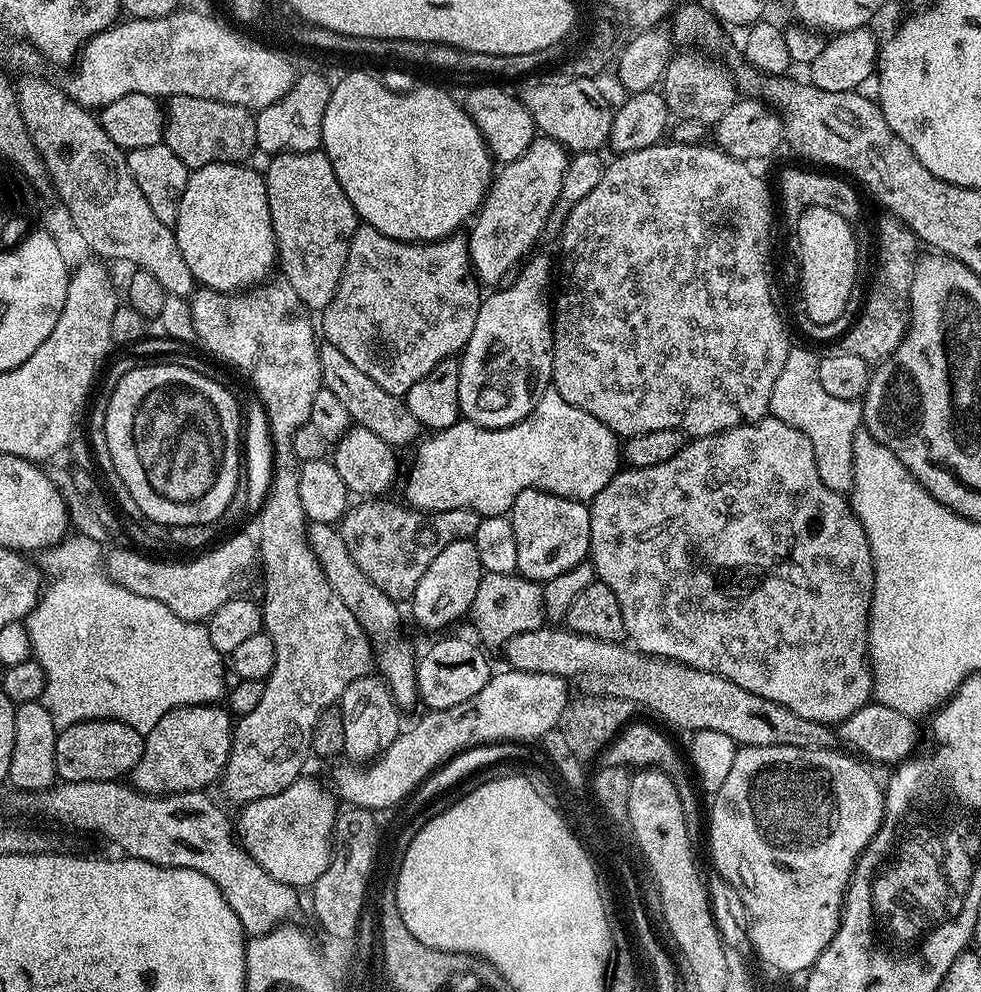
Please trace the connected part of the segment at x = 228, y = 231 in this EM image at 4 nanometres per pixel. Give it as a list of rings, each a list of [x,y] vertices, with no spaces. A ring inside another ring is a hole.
[[[247,163],[195,169],[182,194],[174,231],[178,250],[182,250],[197,285],[216,292],[239,294],[254,288],[265,283],[273,275],[272,267],[277,267],[276,235],[270,222],[264,177]]]

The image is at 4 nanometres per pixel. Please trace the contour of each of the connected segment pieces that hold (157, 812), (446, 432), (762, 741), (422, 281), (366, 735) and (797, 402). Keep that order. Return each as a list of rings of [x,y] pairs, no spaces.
[[[65,780],[53,784],[45,792],[21,792],[13,795],[12,808],[16,812],[37,812],[40,816],[53,816],[54,819],[61,820],[64,824],[70,824],[74,828],[82,828],[86,832],[98,832],[100,835],[105,836],[106,839],[113,840],[121,848],[121,853],[124,856],[133,856],[142,862],[154,862],[154,866],[185,868],[186,870],[198,870],[202,874],[206,874],[206,878],[210,878],[210,882],[214,882],[214,886],[218,886],[218,890],[222,890],[222,898],[226,898],[226,902],[230,902],[230,910],[234,910],[234,914],[238,914],[238,922],[243,926],[245,933],[249,937],[261,936],[270,930],[274,930],[279,925],[291,921],[293,919],[292,915],[296,912],[297,889],[270,878],[270,874],[266,874],[266,870],[262,870],[262,866],[258,866],[258,862],[254,862],[254,858],[248,856],[247,852],[240,847],[230,816],[228,820],[227,814],[207,796],[208,794],[207,791],[201,790],[199,792],[173,792],[170,796],[149,796],[148,793],[139,792],[129,783],[121,782],[120,780],[103,780],[102,782],[70,782]]]
[[[545,390],[533,403],[532,413],[516,424],[505,428],[483,428],[461,418],[454,426],[425,435],[415,445],[414,451],[416,461],[404,484],[404,496],[408,499],[405,501],[411,507],[419,508],[421,512],[469,508],[482,518],[511,513],[518,494],[527,488],[590,502],[622,468],[622,444],[610,426],[598,422],[594,414],[586,414],[586,410],[570,406],[570,402],[554,390]]]
[[[541,626],[510,638],[502,649],[502,655],[509,660],[511,667],[517,672],[537,672],[538,674],[554,674],[571,682],[581,684],[583,691],[589,696],[613,696],[626,698],[641,709],[649,708],[656,716],[661,716],[668,724],[676,728],[685,728],[688,734],[698,730],[718,730],[722,734],[734,738],[737,746],[798,746],[806,750],[836,750],[841,747],[837,731],[833,725],[822,722],[810,722],[810,718],[801,718],[794,710],[786,710],[778,702],[770,702],[770,698],[758,698],[758,694],[750,694],[750,690],[742,690],[742,686],[734,686],[726,678],[713,672],[703,672],[680,664],[676,660],[665,660],[662,656],[646,656],[631,646],[620,642],[599,640],[583,636],[577,632],[569,632],[567,627]]]
[[[361,223],[350,238],[340,285],[330,306],[324,309],[322,319],[325,330],[332,332],[336,328],[336,312],[343,308],[360,308],[360,353],[355,353],[354,359],[361,368],[372,370],[375,369],[376,356],[388,356],[396,348],[400,361],[393,366],[389,376],[377,375],[376,381],[391,396],[404,398],[410,386],[414,386],[418,378],[430,374],[438,362],[451,360],[463,353],[470,342],[470,334],[474,334],[481,299],[482,288],[473,273],[468,242],[463,235],[453,234],[444,240],[418,244],[411,240],[395,240],[374,230],[369,224]]]
[[[369,674],[350,682],[340,696],[338,706],[342,710],[343,732],[346,734],[343,755],[349,761],[371,762],[399,738],[402,710],[379,675]]]
[[[789,347],[786,366],[774,382],[774,394],[770,394],[770,412],[776,419],[802,430],[814,446],[814,462],[818,466],[818,478],[841,494],[852,490],[852,443],[854,434],[862,427],[862,408],[857,401],[833,398],[818,382],[818,356],[808,348]]]

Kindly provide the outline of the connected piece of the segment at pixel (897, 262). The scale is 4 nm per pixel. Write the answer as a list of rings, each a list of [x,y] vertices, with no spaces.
[[[884,212],[881,217],[876,224],[876,277],[872,280],[872,289],[864,300],[860,317],[849,326],[848,333],[838,344],[839,351],[855,354],[872,366],[887,358],[900,345],[908,331],[908,291],[918,259],[918,241],[912,228],[892,212]]]

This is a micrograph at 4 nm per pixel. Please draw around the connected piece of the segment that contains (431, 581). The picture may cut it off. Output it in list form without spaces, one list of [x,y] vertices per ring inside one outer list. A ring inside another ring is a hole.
[[[475,539],[450,542],[450,546],[446,546],[434,562],[430,562],[426,574],[422,574],[422,579],[418,581],[410,601],[413,618],[424,628],[444,628],[459,616],[467,617],[472,611],[474,594],[478,594],[484,574]]]

